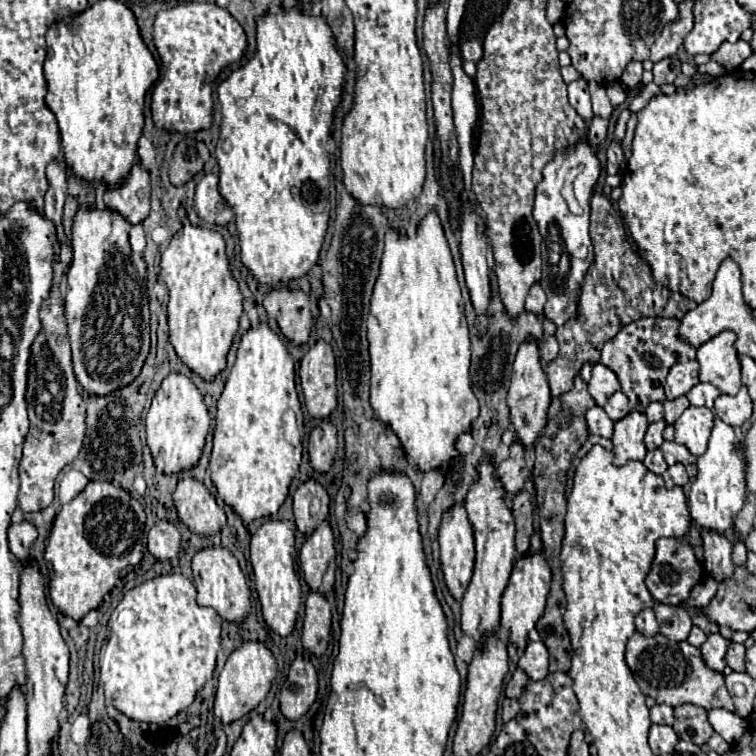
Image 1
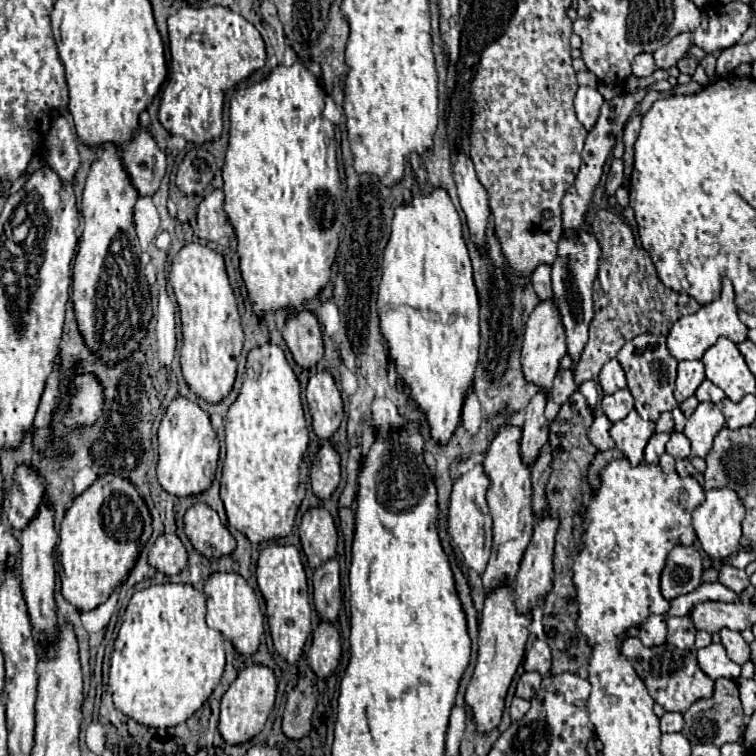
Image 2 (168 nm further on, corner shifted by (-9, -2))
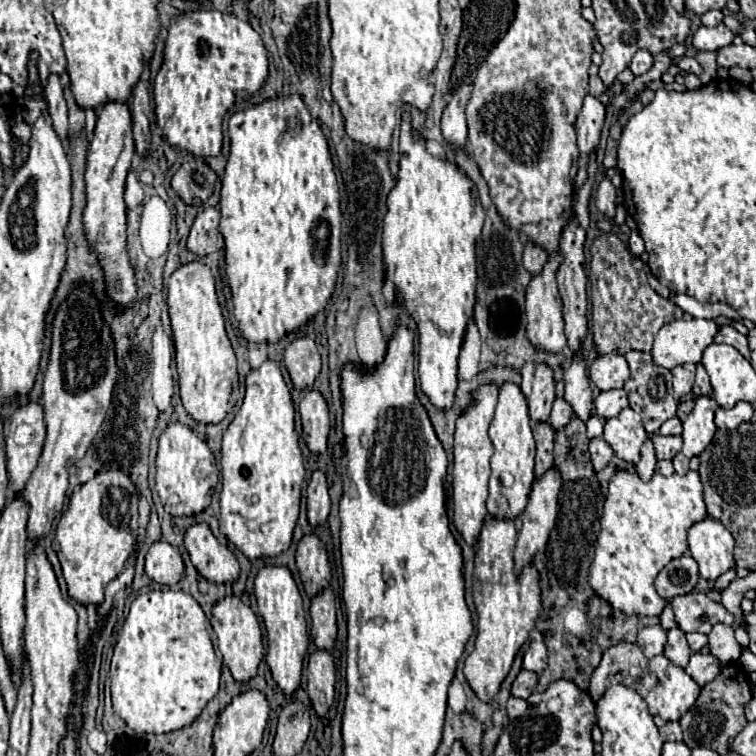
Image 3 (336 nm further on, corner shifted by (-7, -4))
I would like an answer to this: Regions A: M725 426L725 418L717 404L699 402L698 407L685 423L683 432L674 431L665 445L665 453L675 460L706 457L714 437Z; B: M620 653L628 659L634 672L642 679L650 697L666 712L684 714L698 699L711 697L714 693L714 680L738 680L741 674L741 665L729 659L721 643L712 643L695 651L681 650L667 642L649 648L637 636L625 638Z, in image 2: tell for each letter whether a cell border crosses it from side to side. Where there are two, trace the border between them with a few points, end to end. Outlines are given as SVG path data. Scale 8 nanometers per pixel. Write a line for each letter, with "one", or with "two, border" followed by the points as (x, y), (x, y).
A: two, border (683, 432), (690, 443), (691, 457)
B: two, border (694, 651), (695, 661), (713, 680)

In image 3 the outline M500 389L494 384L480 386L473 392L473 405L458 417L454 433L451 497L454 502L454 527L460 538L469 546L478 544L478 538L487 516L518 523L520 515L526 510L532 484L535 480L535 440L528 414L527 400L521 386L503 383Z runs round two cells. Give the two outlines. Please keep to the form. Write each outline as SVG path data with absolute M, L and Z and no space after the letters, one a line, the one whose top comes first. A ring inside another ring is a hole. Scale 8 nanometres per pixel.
M510 382L503 383L501 386L494 416L489 425L489 436L494 452L491 458L489 495L486 500L487 516L518 523L520 515L528 505L535 480L536 448L527 400L522 394L521 386Z
M494 384L480 386L473 392L473 405L458 417L454 433L451 497L454 502L454 527L460 538L469 546L478 544L478 538L485 519L487 519L486 500L489 495L489 477L491 475L491 458L494 452L489 436L489 425L494 416L499 397L499 389Z

